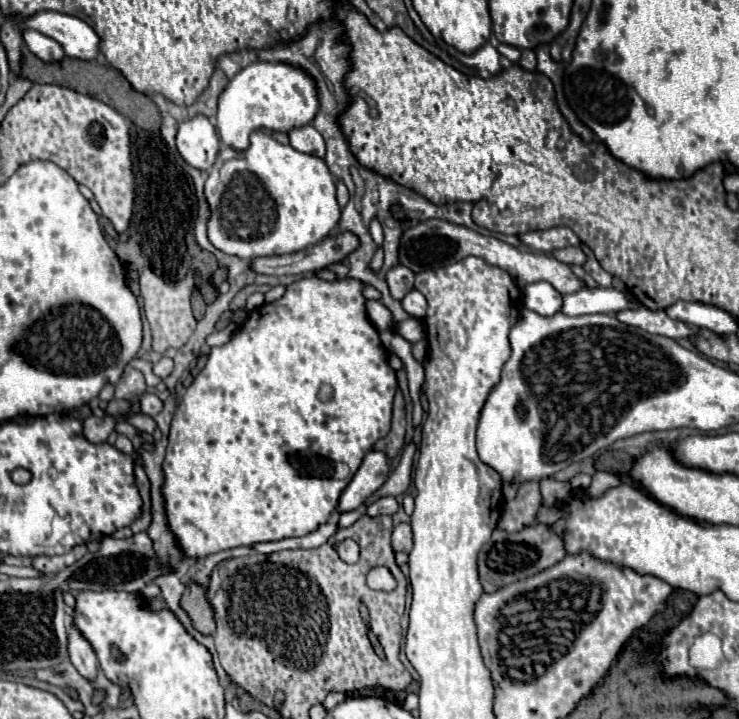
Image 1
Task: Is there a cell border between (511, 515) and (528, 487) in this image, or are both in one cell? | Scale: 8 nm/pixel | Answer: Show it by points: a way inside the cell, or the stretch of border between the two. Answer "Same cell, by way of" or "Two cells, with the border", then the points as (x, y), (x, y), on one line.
Same cell, by way of (521, 501)

